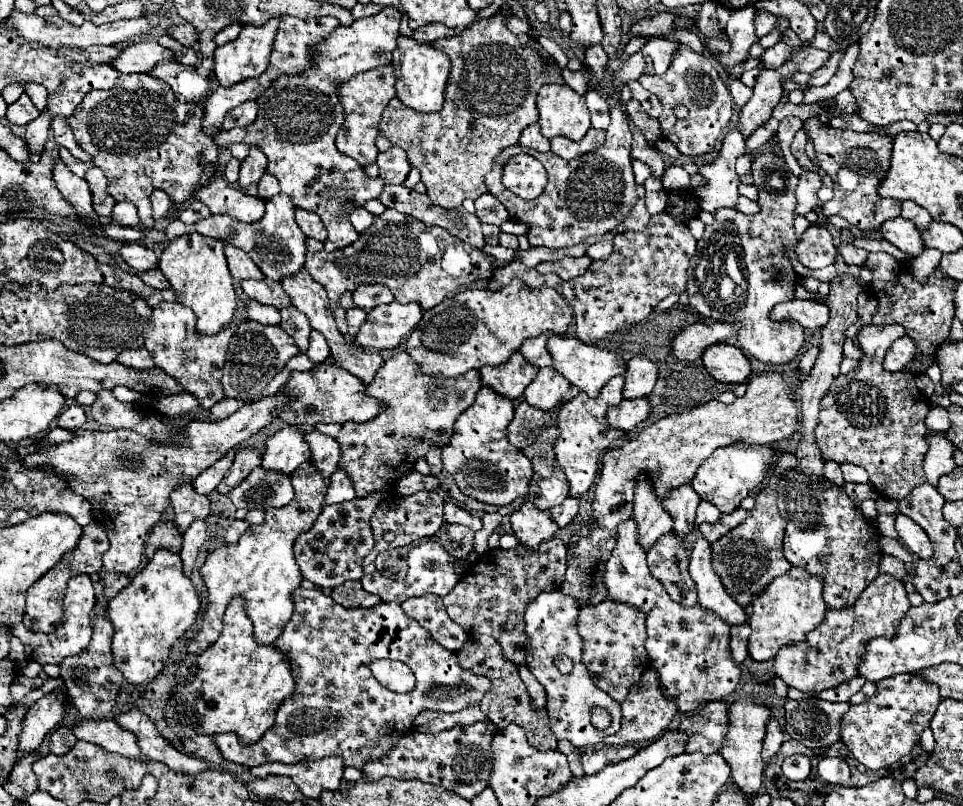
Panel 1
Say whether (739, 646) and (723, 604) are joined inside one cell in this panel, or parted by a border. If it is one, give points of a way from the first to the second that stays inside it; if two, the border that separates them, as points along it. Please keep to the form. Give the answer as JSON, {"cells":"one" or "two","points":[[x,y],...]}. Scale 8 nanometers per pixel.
{"cells":"two","points":[[731,626],[741,625],[742,623],[745,623],[748,620]]}

